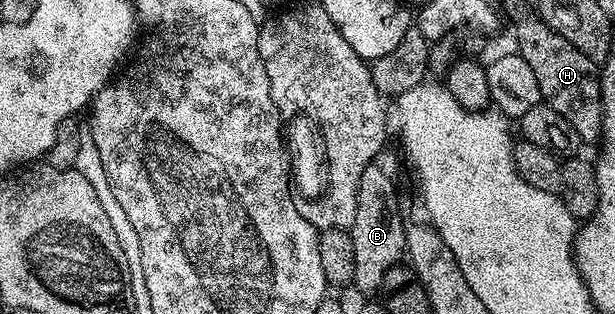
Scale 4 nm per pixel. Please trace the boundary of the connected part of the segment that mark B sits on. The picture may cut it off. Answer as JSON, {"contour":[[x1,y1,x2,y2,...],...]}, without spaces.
{"contour":[[376,164,369,165,363,171,363,179,359,183,359,211,355,211,355,223,351,234,355,247,355,275,352,284,361,293,376,294,381,288,381,280,386,271,402,260,405,253,406,222,401,222,401,213,397,210,397,189,385,169,377,169]]}

